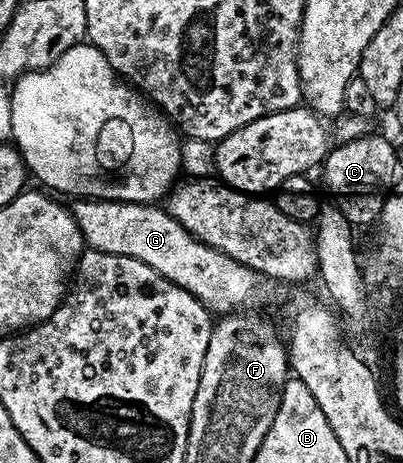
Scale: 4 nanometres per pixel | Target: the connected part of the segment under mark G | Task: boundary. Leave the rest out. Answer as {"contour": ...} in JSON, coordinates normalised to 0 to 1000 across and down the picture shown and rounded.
{"contour":[[[206,425],[179,436],[176,458],[201,501],[203,523],[218,536],[266,542],[275,551],[315,551],[325,559],[345,559],[345,568],[365,568],[404,603],[462,624],[499,659],[529,680],[578,680],[591,672],[648,672],[655,659],[677,659],[687,650],[690,609],[675,607],[650,590],[635,590],[603,568],[573,559],[561,546],[529,538],[514,525],[484,516],[464,490],[454,490],[407,449],[390,438],[355,434],[261,434],[253,425]]]}

